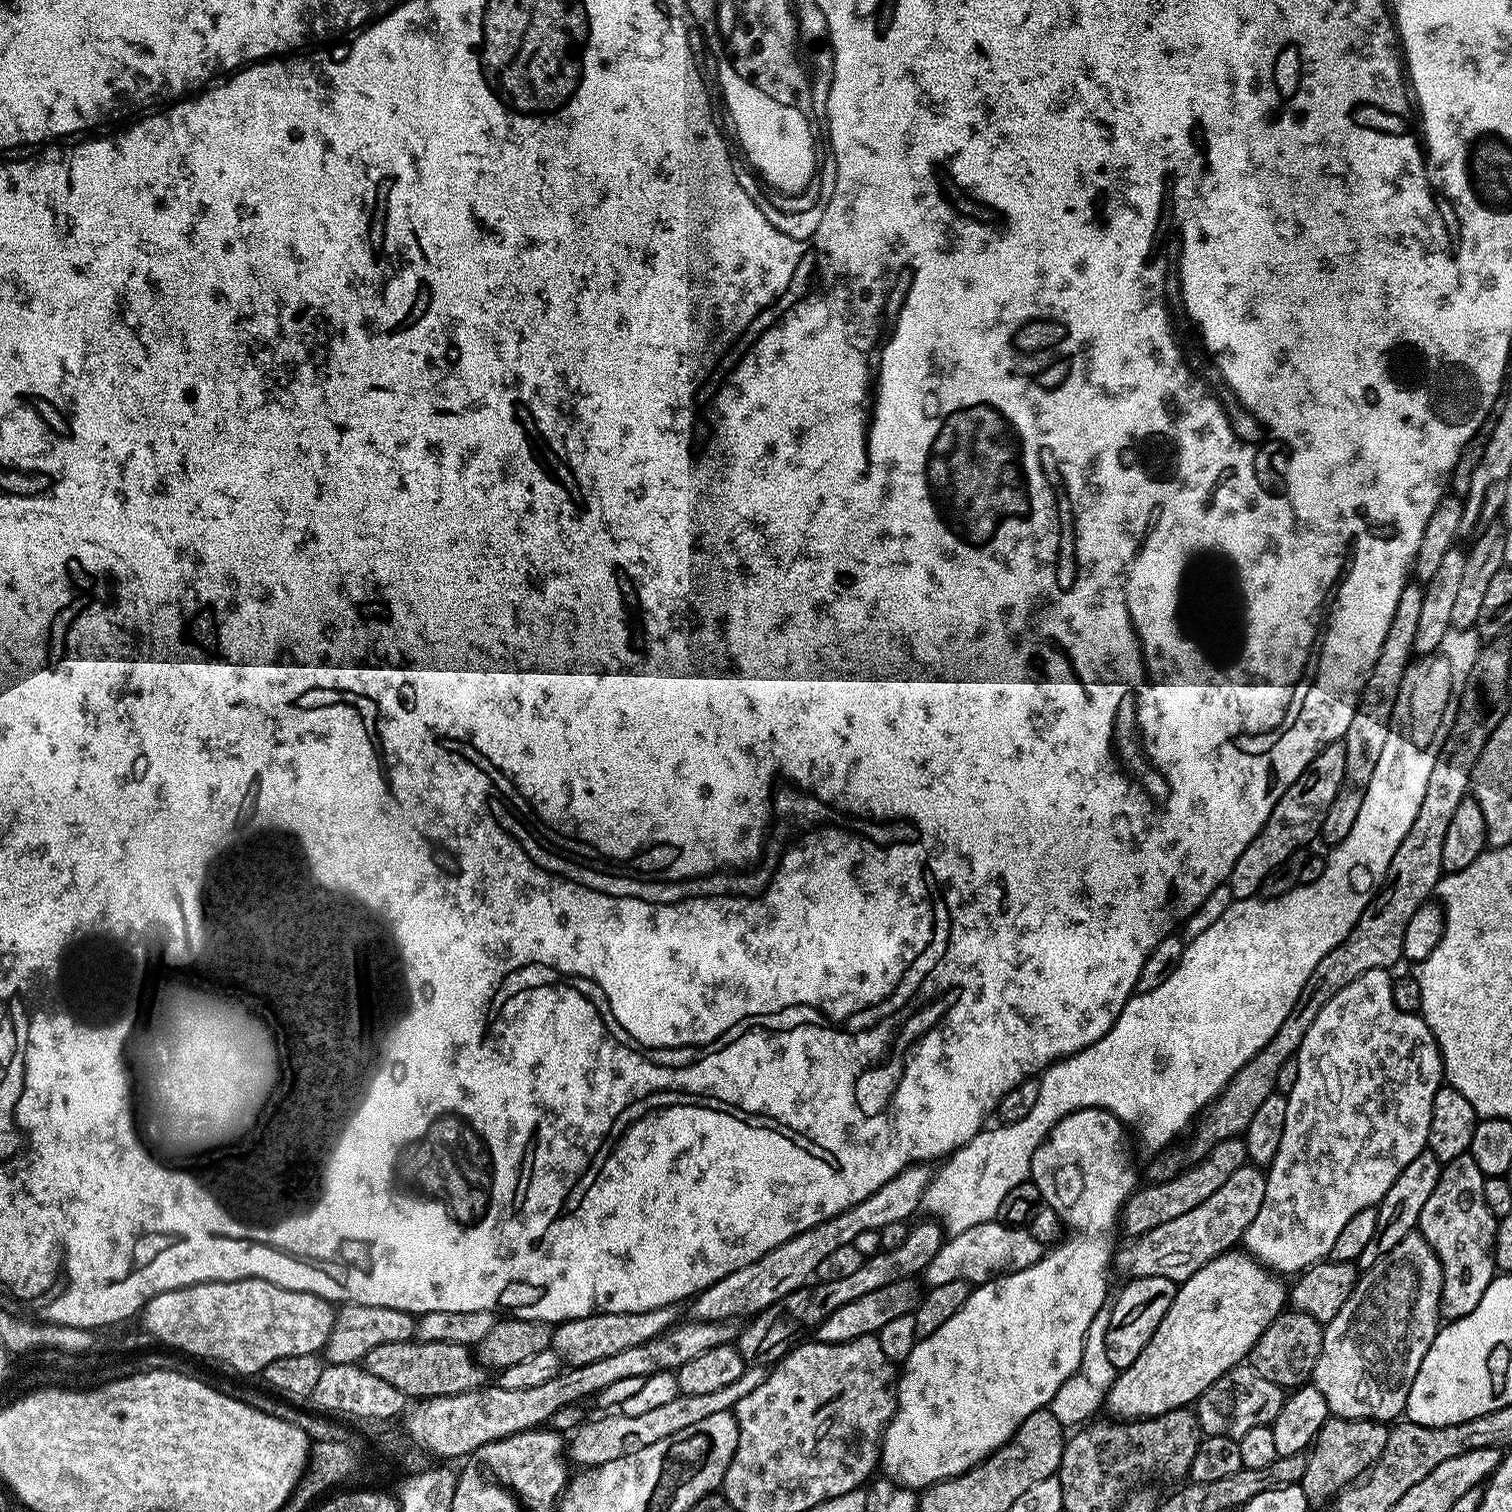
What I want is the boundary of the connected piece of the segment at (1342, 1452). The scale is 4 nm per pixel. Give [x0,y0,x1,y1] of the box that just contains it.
[1298,1416,1388,1505]

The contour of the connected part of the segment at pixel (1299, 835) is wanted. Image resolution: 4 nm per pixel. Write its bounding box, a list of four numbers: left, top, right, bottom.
[1226,740,1346,899]

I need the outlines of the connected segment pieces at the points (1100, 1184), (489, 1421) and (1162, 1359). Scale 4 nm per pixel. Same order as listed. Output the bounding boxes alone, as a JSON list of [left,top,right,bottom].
[[879,1108,1138,1490],[402,1320,738,1456],[1107,1250,1290,1420]]

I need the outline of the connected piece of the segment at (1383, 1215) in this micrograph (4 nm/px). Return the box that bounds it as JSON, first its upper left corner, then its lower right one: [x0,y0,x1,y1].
[1359,1150,1441,1266]

